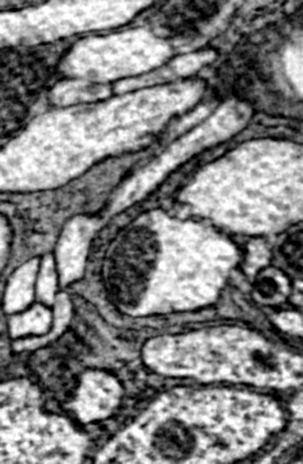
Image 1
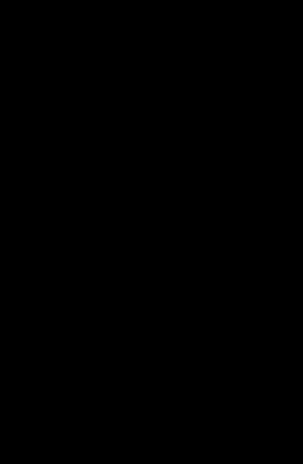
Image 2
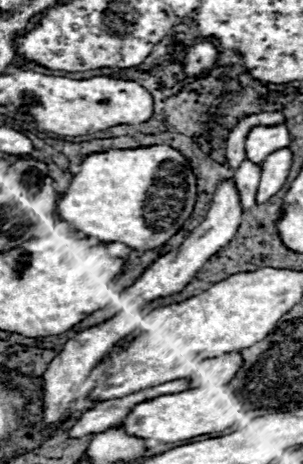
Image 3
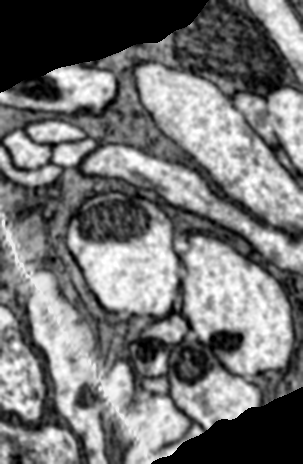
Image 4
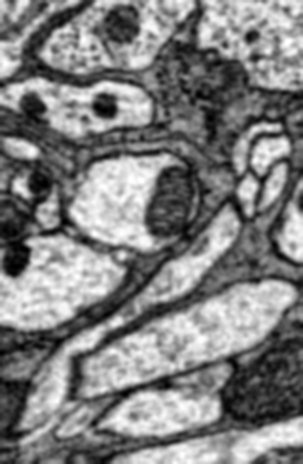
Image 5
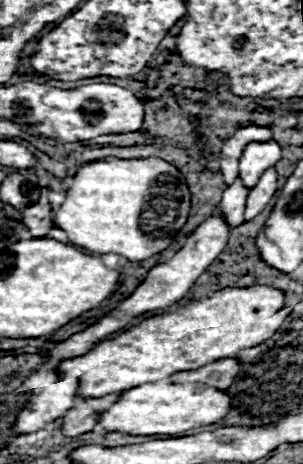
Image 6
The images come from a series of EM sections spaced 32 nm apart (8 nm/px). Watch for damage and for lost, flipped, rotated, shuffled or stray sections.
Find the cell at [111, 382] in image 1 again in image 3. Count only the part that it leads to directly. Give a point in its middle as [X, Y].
[202, 57]

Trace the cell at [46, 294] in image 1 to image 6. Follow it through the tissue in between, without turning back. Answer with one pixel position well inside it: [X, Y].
[233, 204]

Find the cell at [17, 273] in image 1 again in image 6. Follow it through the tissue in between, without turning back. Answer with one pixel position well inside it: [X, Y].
[260, 196]

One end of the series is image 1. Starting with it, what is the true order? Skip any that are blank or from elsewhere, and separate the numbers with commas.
1, 3, 4, 5, 6

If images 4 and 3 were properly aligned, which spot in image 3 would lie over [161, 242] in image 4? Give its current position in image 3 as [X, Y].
[128, 233]

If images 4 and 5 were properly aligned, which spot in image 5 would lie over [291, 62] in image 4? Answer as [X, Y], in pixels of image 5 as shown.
[248, 428]

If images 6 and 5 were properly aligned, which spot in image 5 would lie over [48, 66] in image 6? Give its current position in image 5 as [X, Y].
[59, 61]

